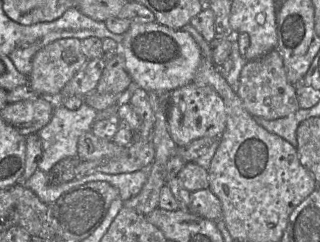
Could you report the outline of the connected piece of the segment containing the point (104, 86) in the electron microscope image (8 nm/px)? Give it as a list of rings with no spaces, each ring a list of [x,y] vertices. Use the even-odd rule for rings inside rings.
[[[118,52],[106,63],[95,91],[100,94],[120,95],[130,91],[133,86],[133,81],[126,69],[124,56]]]

